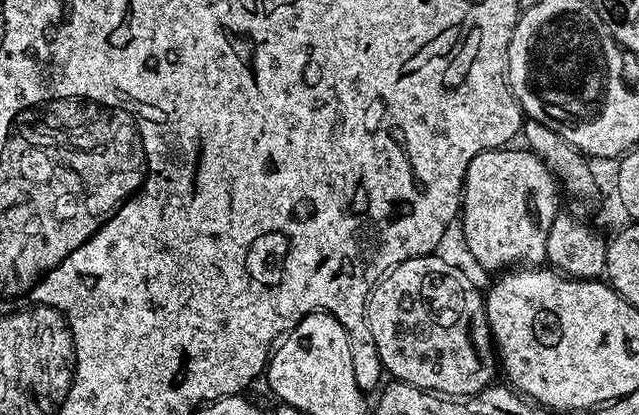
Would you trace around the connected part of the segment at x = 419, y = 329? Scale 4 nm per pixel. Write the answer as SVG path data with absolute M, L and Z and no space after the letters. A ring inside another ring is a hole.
M440 255L395 265L368 296L366 316L389 378L448 399L467 399L497 380L498 354L488 326L485 294Z

